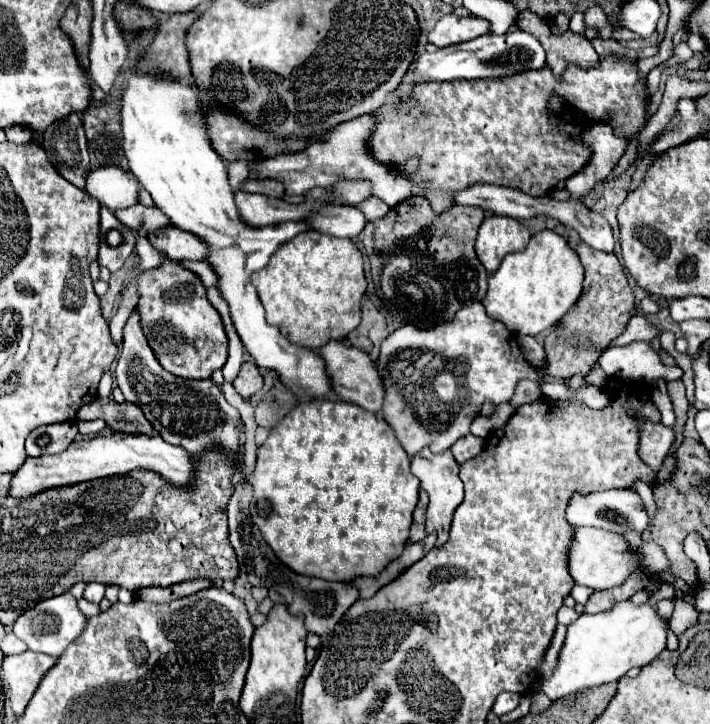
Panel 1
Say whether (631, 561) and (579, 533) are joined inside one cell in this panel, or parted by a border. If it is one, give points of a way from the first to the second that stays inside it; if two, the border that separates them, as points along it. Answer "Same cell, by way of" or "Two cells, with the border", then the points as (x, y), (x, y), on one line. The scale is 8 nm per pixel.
Same cell, by way of (624, 561)

